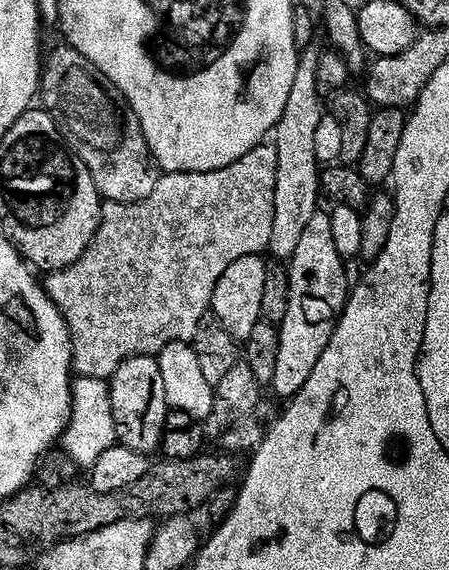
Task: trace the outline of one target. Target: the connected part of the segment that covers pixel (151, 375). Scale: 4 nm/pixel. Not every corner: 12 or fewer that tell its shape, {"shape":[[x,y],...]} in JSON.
{"shape":[[157,357],[108,385],[120,447],[152,457],[171,415]]}

